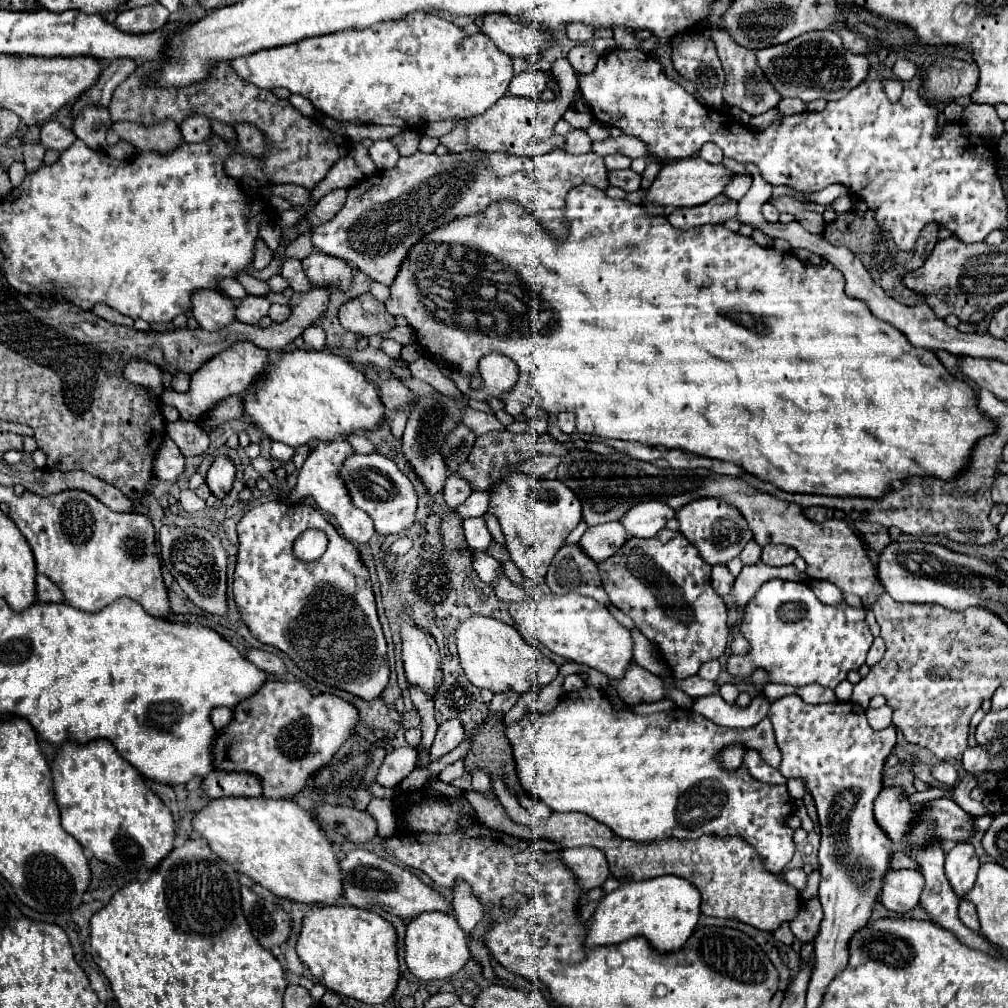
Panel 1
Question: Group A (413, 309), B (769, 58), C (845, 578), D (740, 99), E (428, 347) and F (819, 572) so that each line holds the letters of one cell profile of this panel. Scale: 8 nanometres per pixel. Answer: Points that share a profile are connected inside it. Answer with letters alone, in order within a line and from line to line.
A E
B
C F
D

